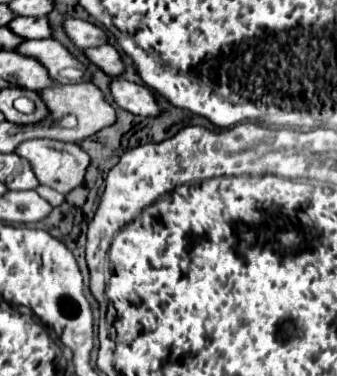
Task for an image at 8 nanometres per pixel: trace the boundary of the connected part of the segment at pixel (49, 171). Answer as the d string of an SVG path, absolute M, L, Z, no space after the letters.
M26 140L16 148L16 154L26 158L32 164L36 178L44 186L50 186L60 194L68 194L76 186L80 186L84 182L84 174L86 174L88 166L90 166L90 156L78 144L66 144L66 142L58 142L58 140Z

